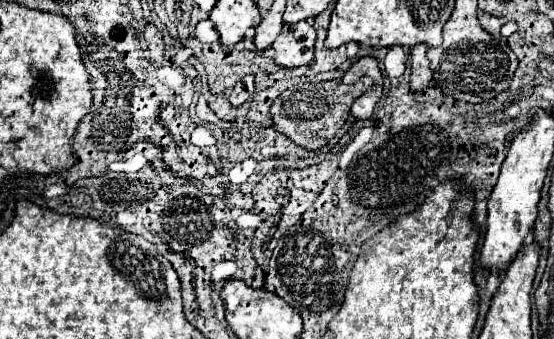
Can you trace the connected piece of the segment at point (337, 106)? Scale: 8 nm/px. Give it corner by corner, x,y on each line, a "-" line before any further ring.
363,78
355,86
347,86
343,82
331,80
331,82
319,82
319,84
309,84
301,82
297,86
287,88
279,98
275,98
271,106
271,116
273,124
277,130
281,130
287,138
291,138
295,144
307,148
307,150
317,150
323,148
335,134
337,130
345,124
349,116
351,104
369,88
373,88
371,78

